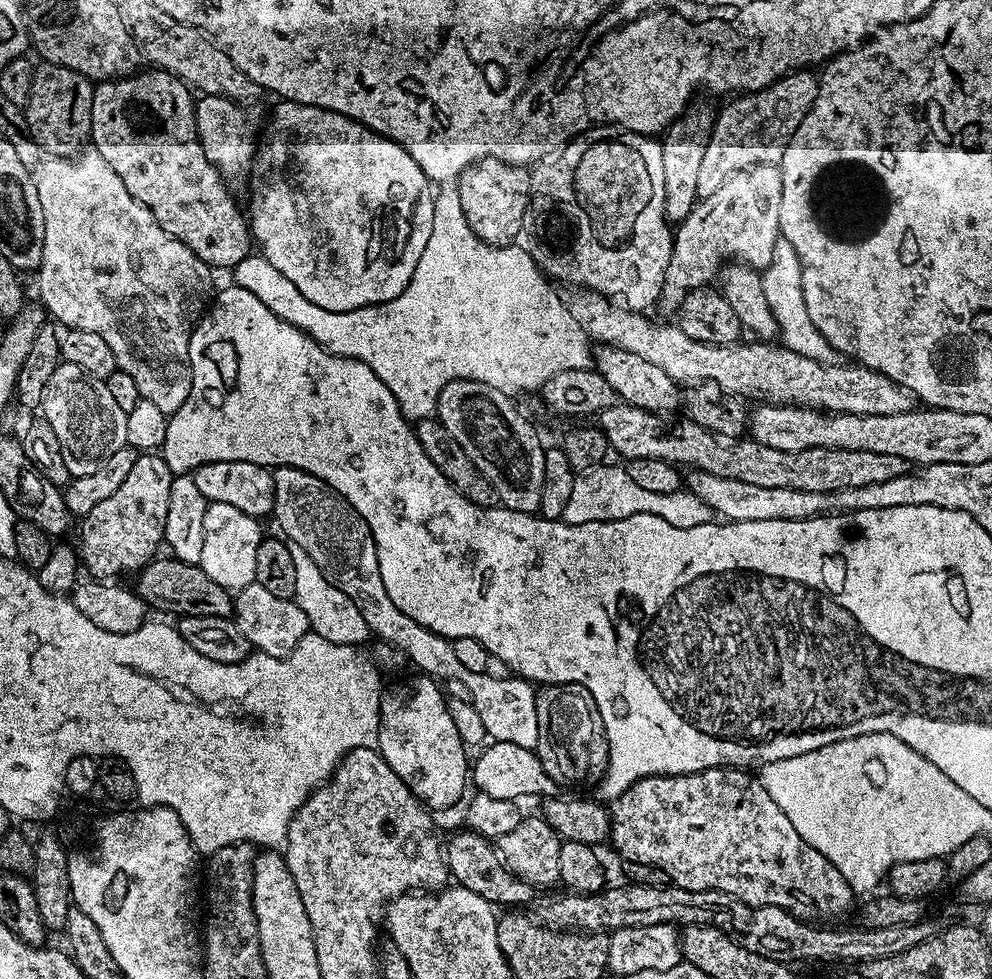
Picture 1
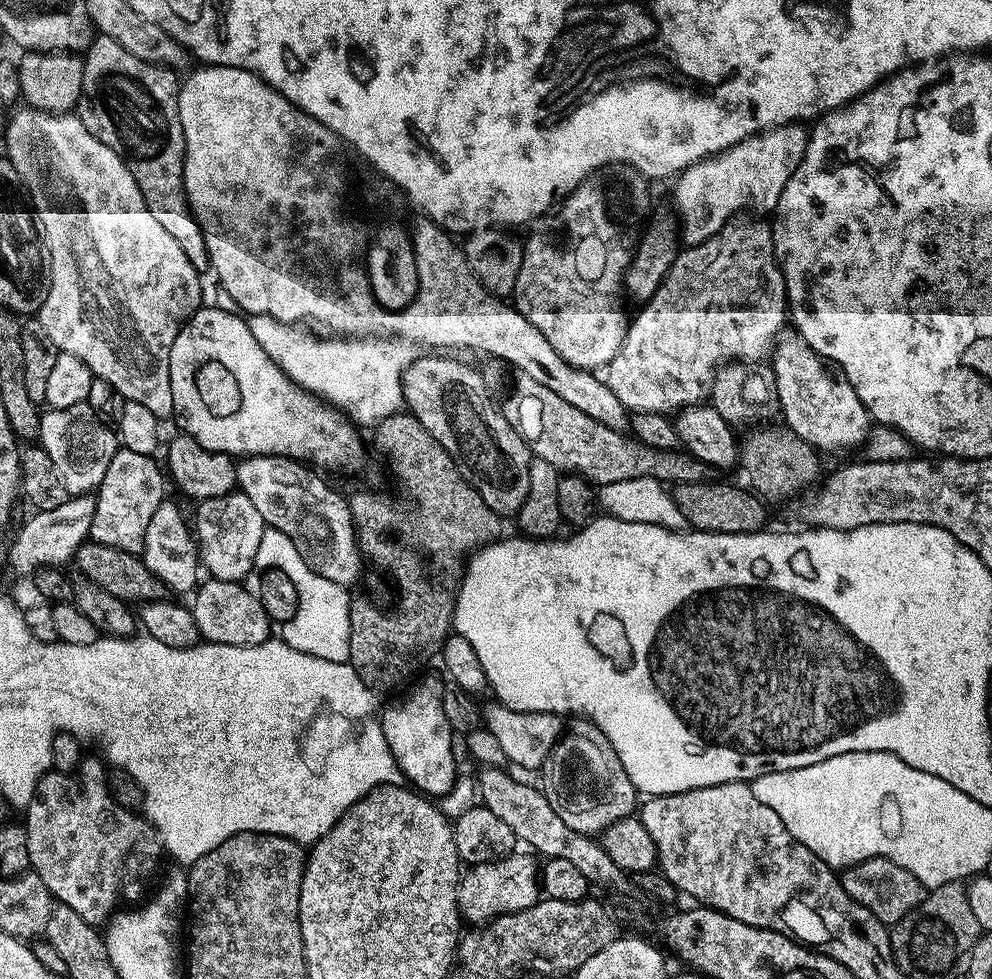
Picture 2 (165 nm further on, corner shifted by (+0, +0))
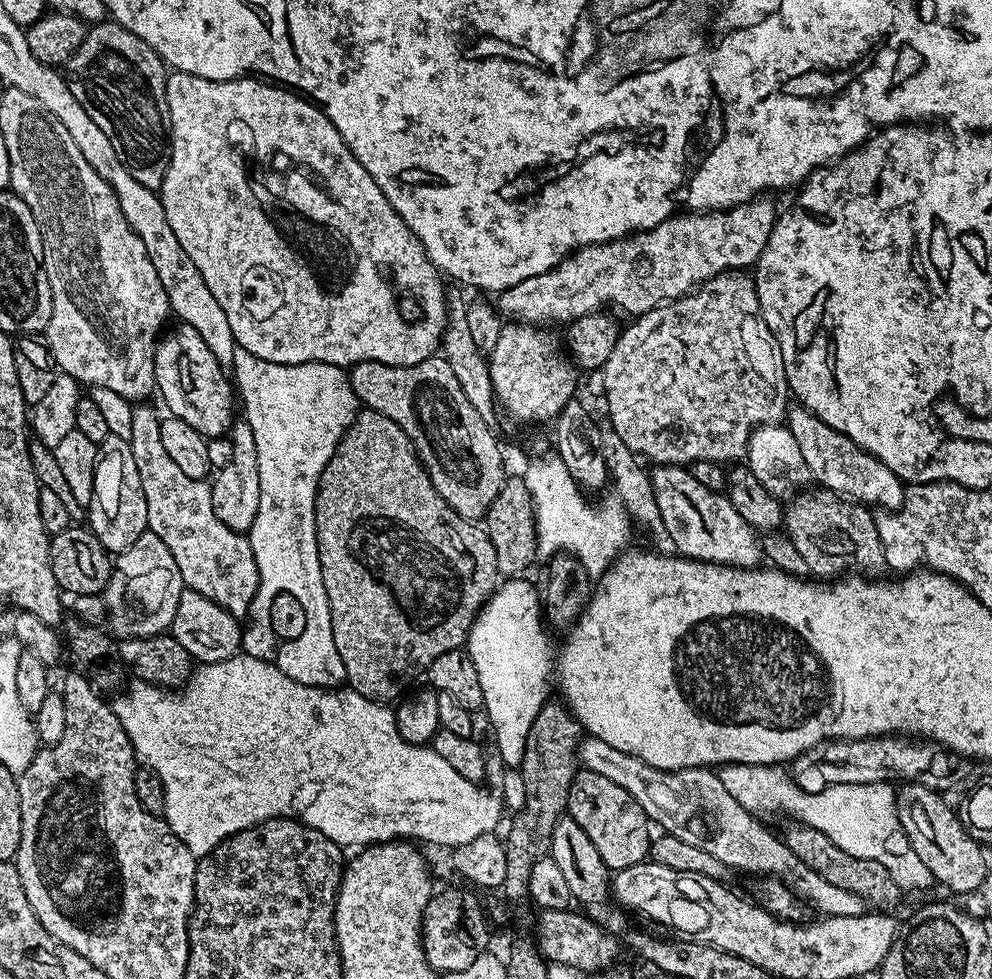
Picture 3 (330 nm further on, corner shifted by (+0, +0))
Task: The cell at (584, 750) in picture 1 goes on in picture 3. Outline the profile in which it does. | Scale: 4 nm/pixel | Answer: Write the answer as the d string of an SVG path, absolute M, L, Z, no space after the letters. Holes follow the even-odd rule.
M587 770L577 771L568 791L566 812L578 826L582 826L582 830L586 830L586 838L598 846L598 854L602 854L602 862L609 870L645 863L650 852L648 815L630 794L626 794L626 790L622 790L622 786L610 782L610 778L602 778L602 774Z

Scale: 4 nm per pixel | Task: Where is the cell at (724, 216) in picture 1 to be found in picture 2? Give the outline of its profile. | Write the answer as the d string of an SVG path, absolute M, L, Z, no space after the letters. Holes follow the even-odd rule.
M733 218L728 221L726 226L722 226L722 230L718 230L718 234L714 234L706 242L685 247L670 266L666 278L658 286L658 290L649 300L643 301L641 308L644 309L637 316L633 315L631 317L626 338L622 342L618 354L614 354L614 358L609 362L606 369L606 383L610 386L610 390L614 390L614 394L618 394L618 402L622 402L622 406L627 408L629 413L679 413L683 409L691 408L692 405L701 403L709 395L712 378L716 375L716 369L721 364L767 361L773 353L774 341L786 328L784 275L780 269L779 262L776 260L771 223L764 218Z

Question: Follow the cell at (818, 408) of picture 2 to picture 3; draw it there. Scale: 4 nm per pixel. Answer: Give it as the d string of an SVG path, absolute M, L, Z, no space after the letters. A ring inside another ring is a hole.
M798 404L788 410L786 426L797 439L812 480L819 487L865 506L876 504L875 507L885 511L896 511L904 504L905 485L888 466L863 451L840 431L819 420L812 412L806 411L803 405Z

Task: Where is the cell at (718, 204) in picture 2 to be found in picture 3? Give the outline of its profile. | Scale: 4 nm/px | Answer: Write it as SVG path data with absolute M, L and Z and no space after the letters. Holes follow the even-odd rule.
M768 198L747 200L745 204L723 210L684 210L669 220L663 220L657 228L634 232L631 236L625 236L623 240L611 240L605 244L588 244L584 248L577 248L550 270L534 274L534 278L526 278L518 282L518 286L499 293L499 315L512 322L523 322L533 326L552 326L548 325L552 323L567 326L582 319L586 314L612 308L617 308L620 312L629 312L629 317L635 318L660 304L688 295L692 289L700 287L718 274L751 269L762 254L778 215L778 208L764 199Z

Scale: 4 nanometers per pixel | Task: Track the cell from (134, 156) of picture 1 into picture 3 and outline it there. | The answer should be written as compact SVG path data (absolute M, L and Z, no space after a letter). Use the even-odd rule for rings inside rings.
M96 22L89 27L86 38L66 65L66 79L74 98L82 102L82 110L94 118L94 122L110 138L114 154L130 170L130 174L142 186L158 190L166 178L168 163L172 157L172 137L170 135L170 110L166 102L166 65L156 51L138 34L123 28L115 22Z

